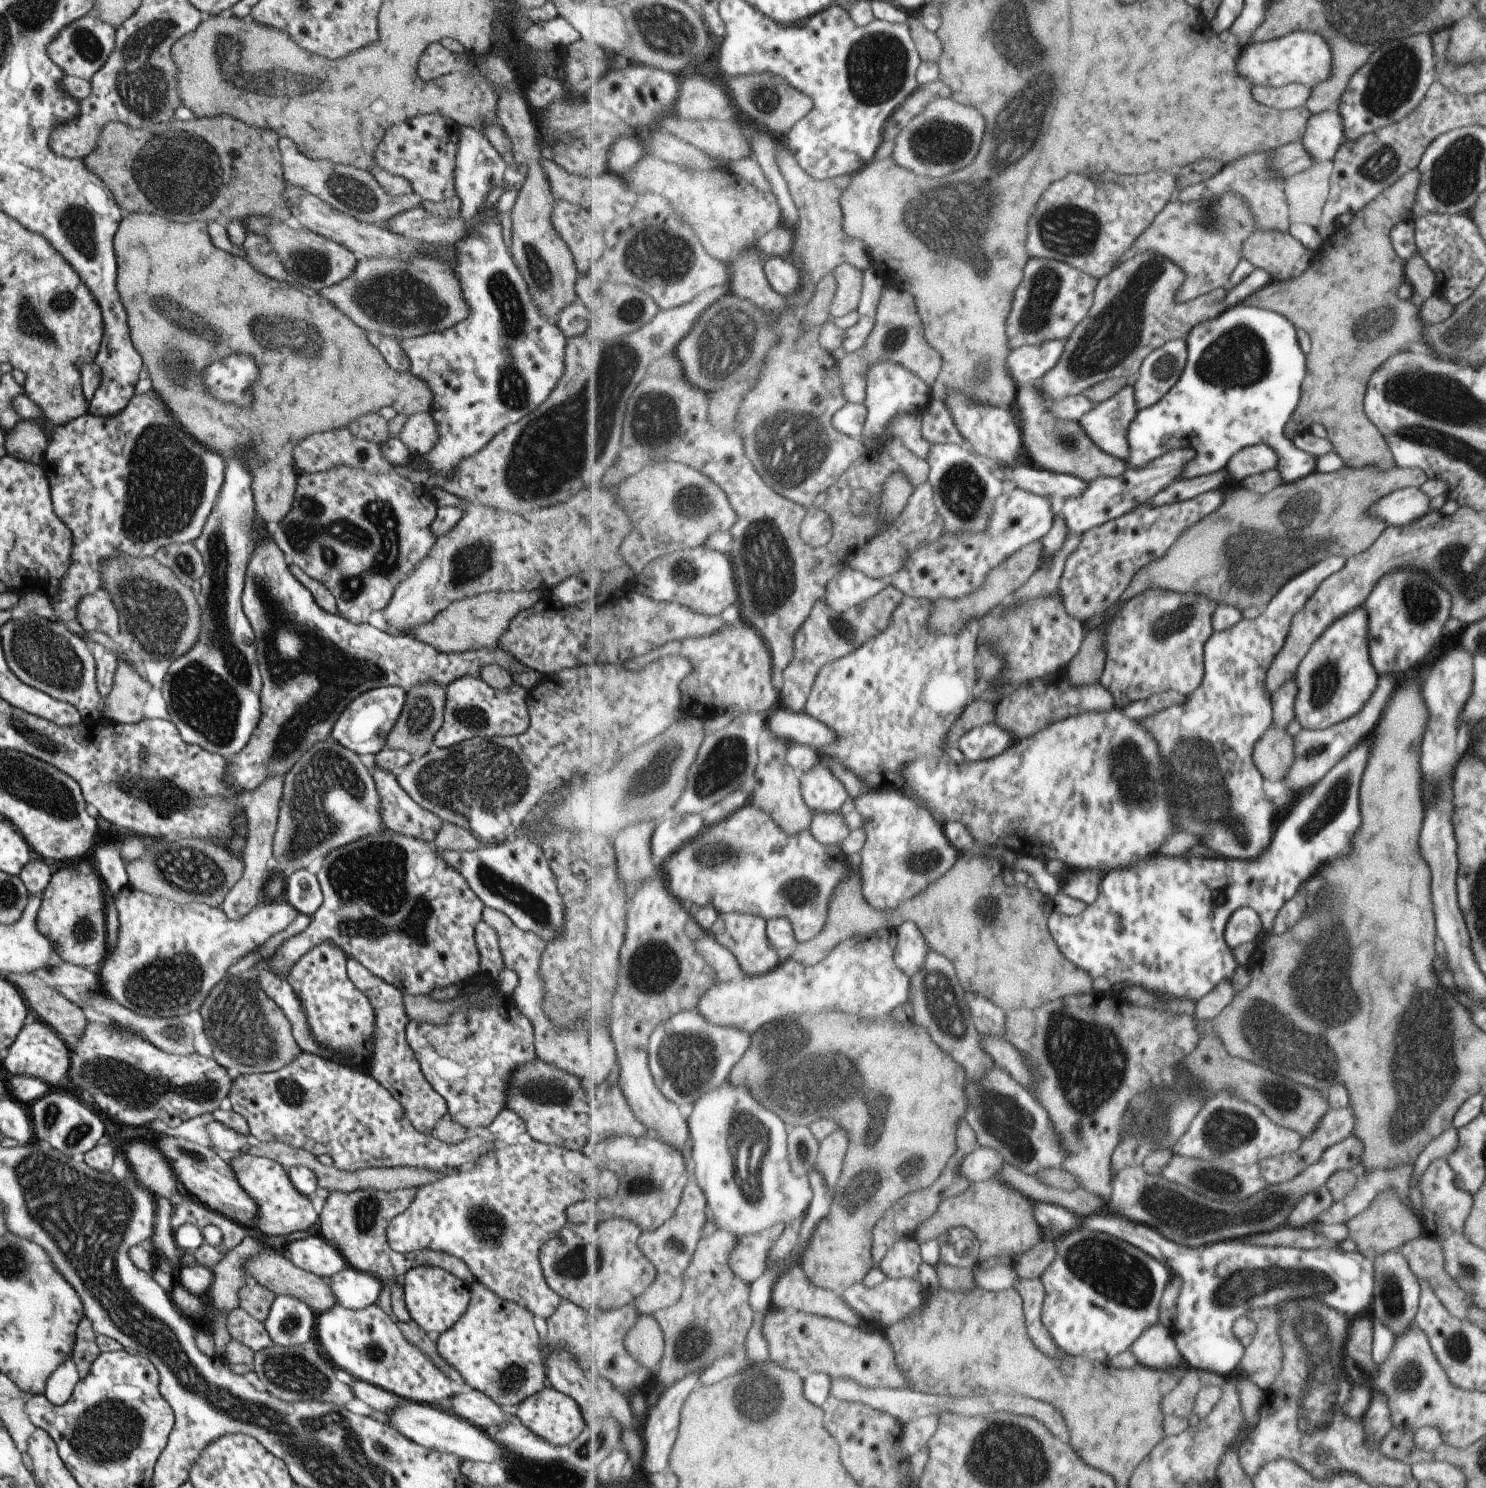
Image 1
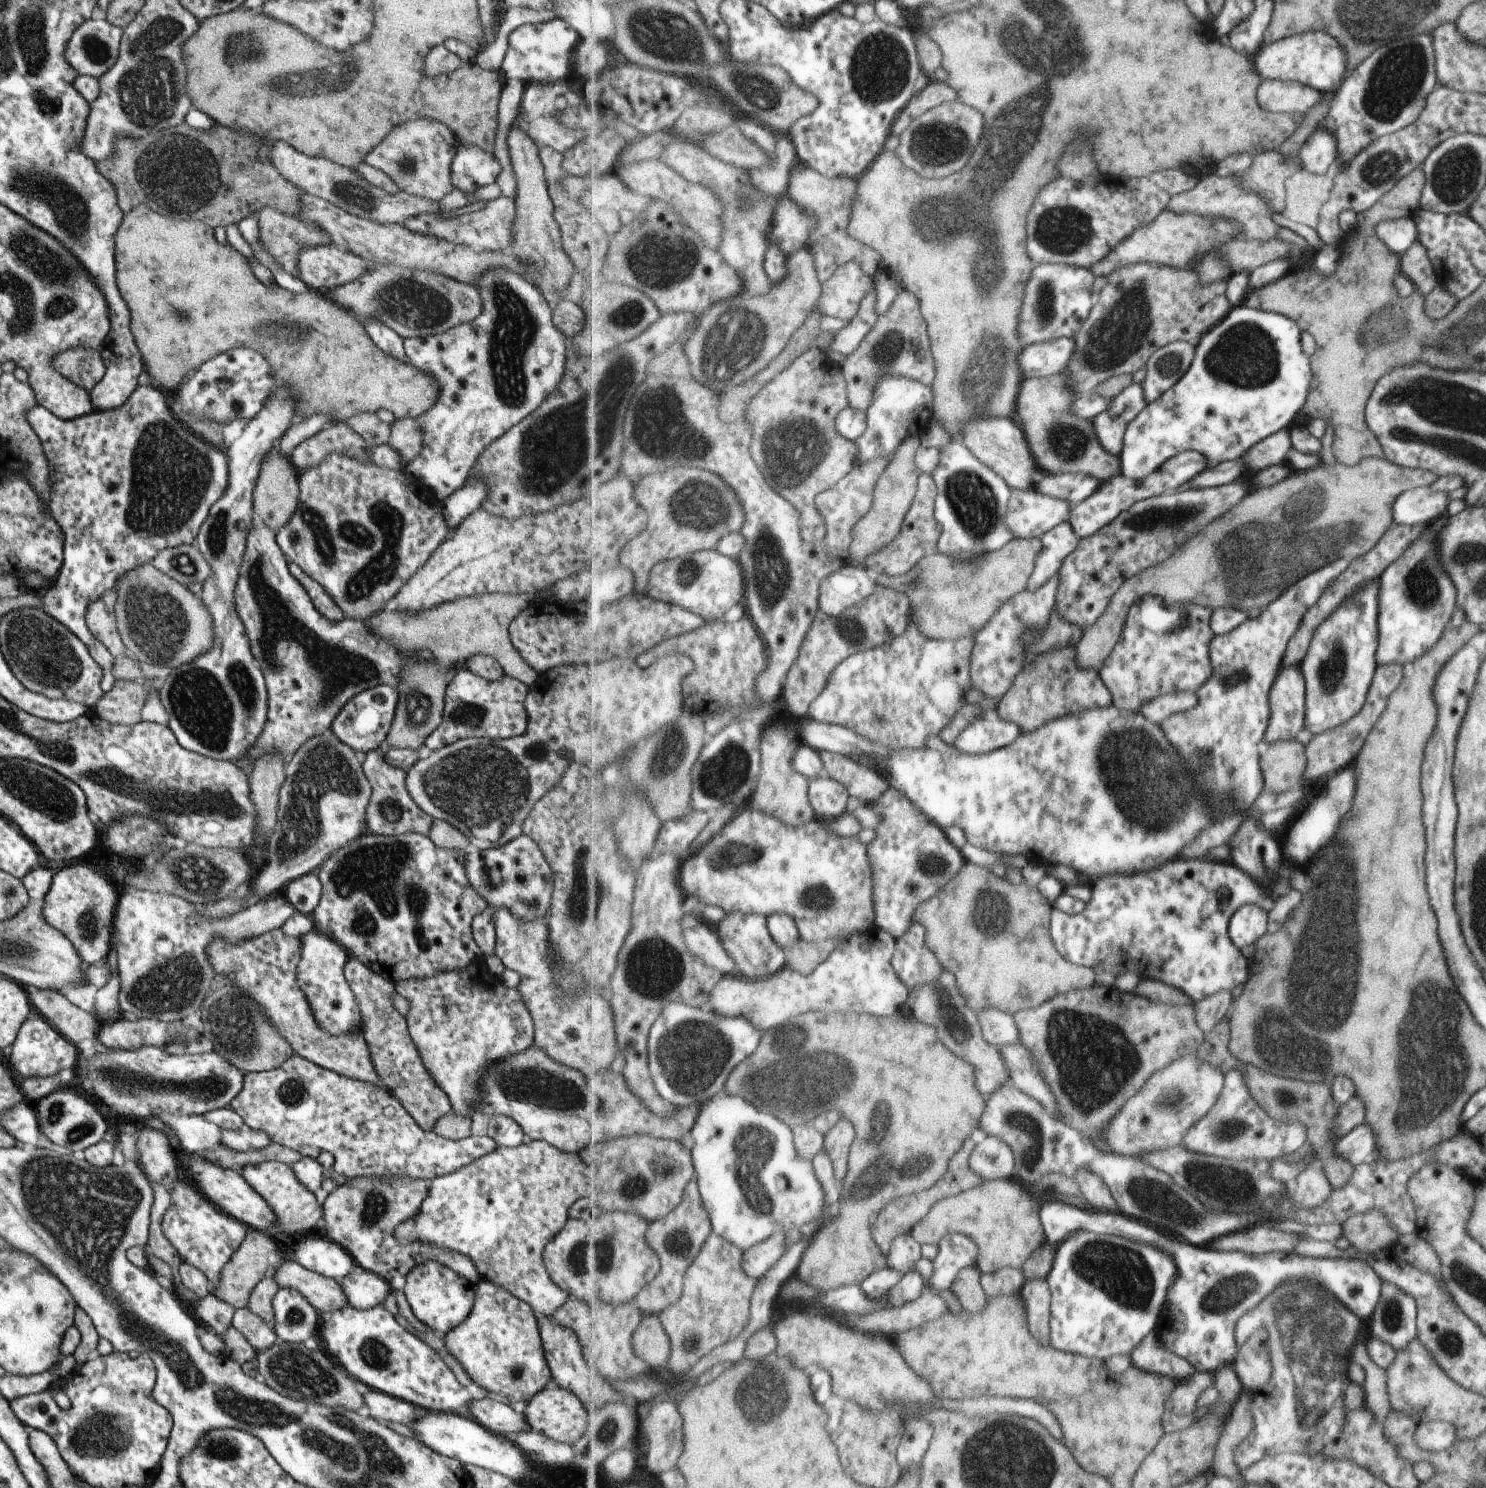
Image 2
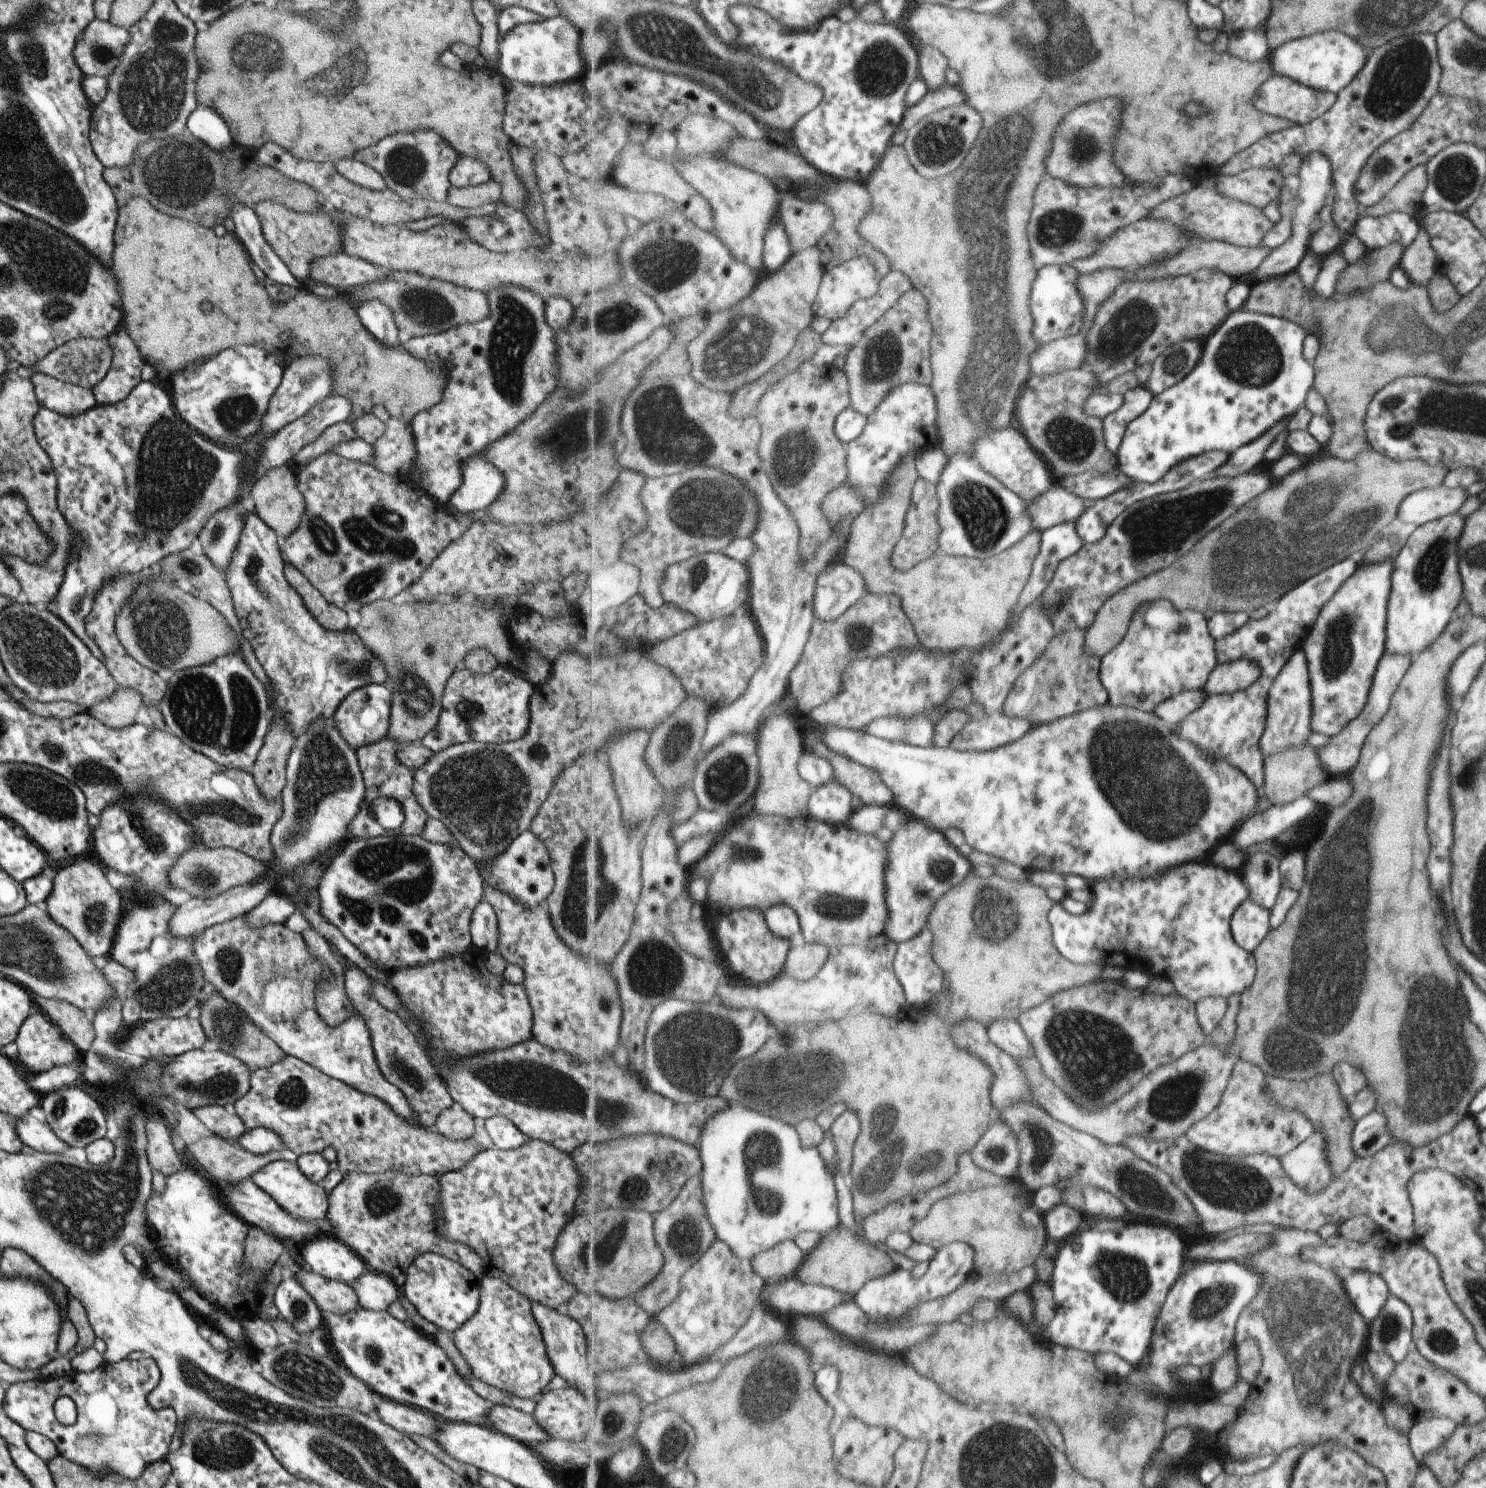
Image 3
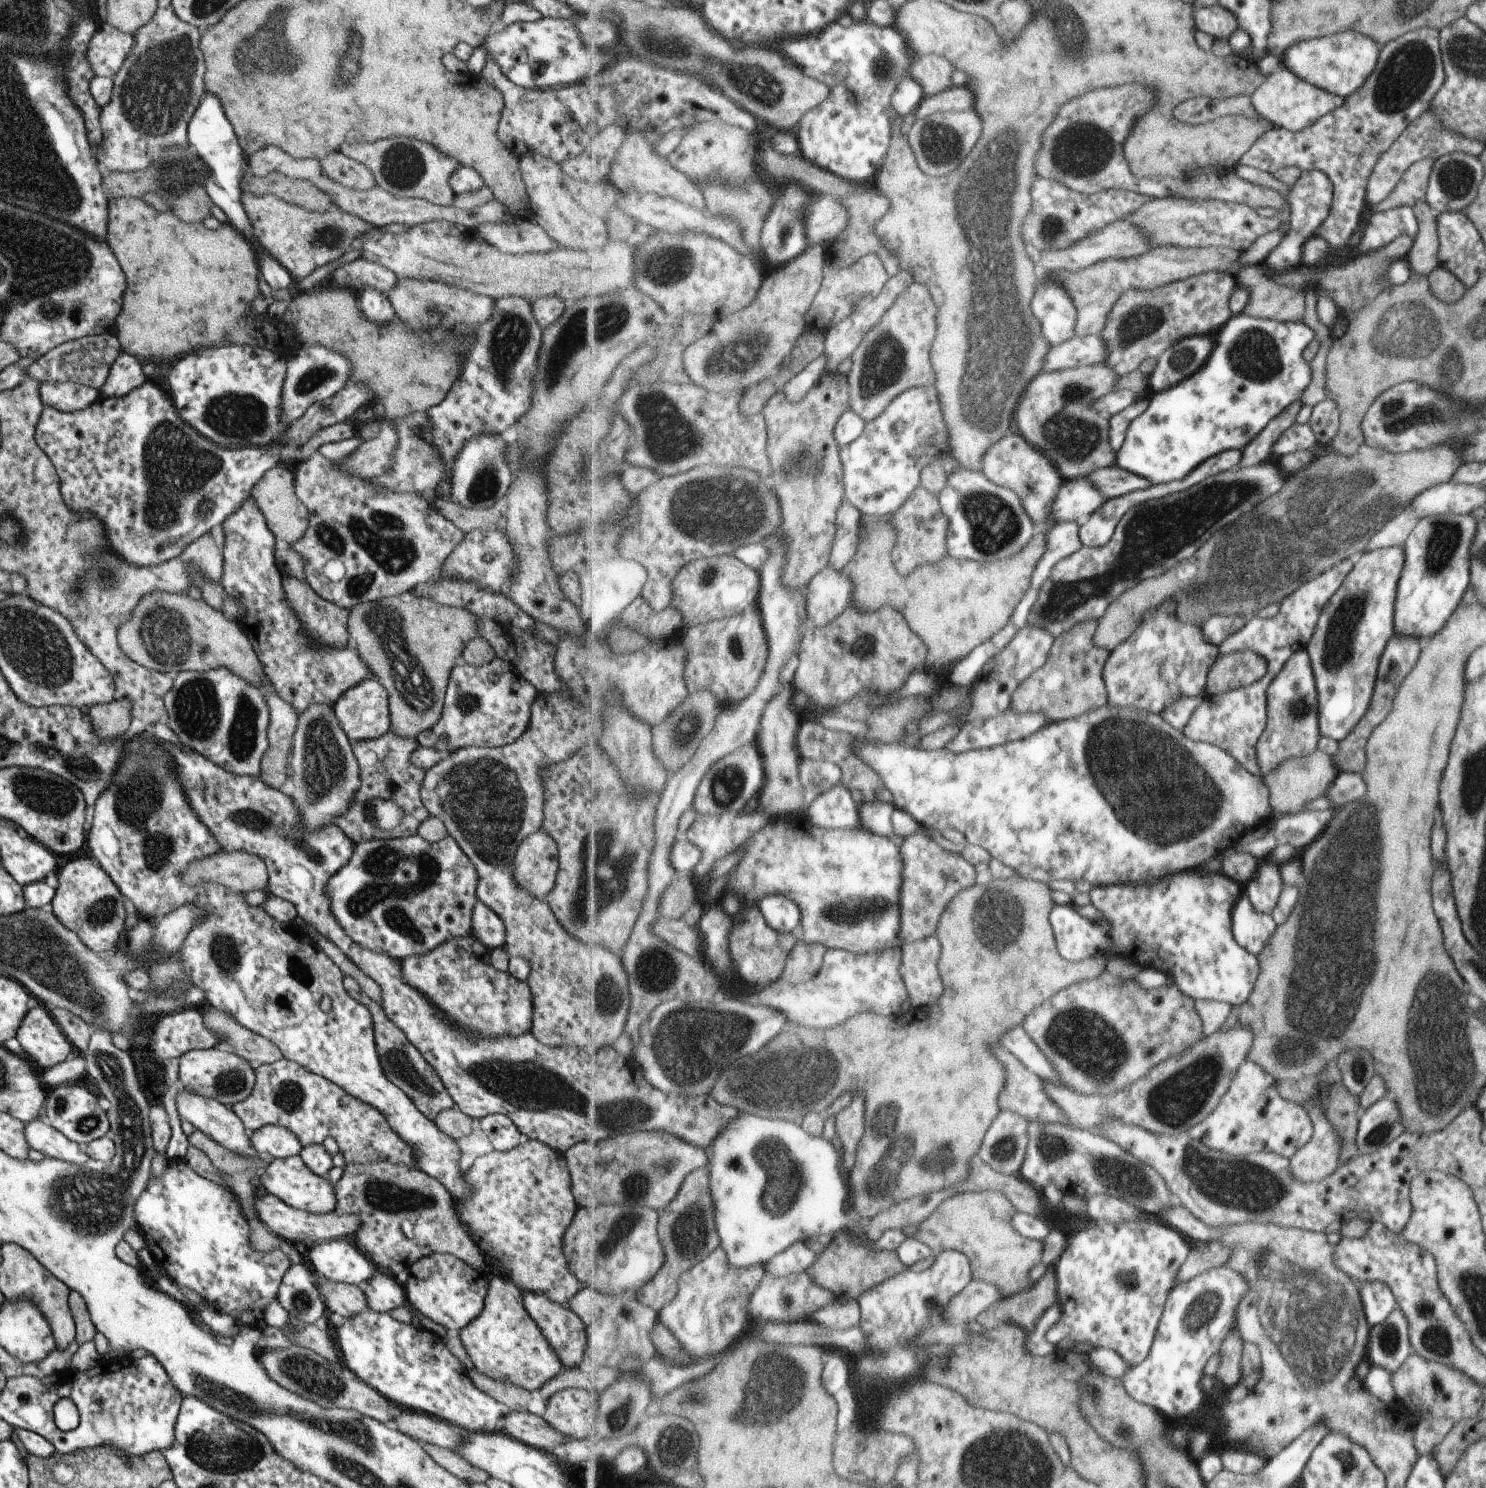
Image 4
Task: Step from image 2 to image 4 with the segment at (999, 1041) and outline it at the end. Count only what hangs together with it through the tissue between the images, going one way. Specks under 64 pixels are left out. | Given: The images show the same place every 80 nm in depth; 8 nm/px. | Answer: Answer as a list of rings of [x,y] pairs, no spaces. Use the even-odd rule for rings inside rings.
[[[1023,1026],[1009,1030],[1000,1038],[1000,1044],[1007,1047],[1025,1066],[1029,1066],[1043,1079],[1060,1082],[1058,1072],[1046,1054],[1035,1044]]]

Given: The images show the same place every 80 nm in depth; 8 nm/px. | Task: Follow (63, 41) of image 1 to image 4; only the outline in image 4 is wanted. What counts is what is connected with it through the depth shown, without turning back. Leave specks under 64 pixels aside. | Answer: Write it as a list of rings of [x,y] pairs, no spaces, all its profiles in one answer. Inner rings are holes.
[[[105,22],[97,24],[85,51],[85,60],[95,77],[112,77],[132,47],[133,37]]]

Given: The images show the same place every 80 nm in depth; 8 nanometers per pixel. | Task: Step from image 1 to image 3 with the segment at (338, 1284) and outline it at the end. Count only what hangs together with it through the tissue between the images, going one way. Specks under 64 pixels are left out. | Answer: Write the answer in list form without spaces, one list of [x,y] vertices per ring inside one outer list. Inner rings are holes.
[[[371,1269],[363,1271],[347,1284],[354,1290],[356,1304],[372,1311],[385,1311],[400,1292],[389,1277]]]

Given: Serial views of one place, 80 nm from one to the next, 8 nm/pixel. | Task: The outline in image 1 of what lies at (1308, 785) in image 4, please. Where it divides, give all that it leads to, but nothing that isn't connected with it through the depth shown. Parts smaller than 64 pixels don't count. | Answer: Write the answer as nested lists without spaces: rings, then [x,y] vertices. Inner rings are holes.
[[[1271,725],[1263,732],[1263,736],[1257,740],[1253,748],[1253,760],[1258,767],[1258,771],[1263,777],[1266,777],[1269,782],[1282,782],[1282,776],[1290,768],[1294,757],[1292,749],[1292,738],[1288,735],[1283,727]]]

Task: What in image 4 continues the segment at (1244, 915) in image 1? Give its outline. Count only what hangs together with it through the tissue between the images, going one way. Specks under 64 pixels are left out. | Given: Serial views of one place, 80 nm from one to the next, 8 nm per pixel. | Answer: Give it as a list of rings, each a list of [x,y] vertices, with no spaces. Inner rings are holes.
[[[1245,894],[1240,895],[1233,911],[1233,930],[1237,942],[1253,955],[1267,944],[1276,924],[1267,913],[1258,913]]]

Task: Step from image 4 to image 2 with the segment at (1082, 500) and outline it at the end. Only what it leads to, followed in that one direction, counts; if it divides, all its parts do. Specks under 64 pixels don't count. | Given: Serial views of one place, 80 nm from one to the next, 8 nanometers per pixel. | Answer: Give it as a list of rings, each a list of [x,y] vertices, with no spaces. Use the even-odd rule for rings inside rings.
[[[1012,489],[1005,524],[1015,539],[1041,539],[1058,524],[1070,520],[1072,504],[1033,489]]]

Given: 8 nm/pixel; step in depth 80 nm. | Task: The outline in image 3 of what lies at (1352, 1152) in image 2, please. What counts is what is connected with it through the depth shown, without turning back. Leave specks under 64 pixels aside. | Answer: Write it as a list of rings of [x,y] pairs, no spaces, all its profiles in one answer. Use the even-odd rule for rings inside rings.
[[[1373,1110],[1355,1121],[1351,1132],[1351,1148],[1355,1157],[1373,1156],[1391,1142],[1387,1118],[1381,1110]]]

